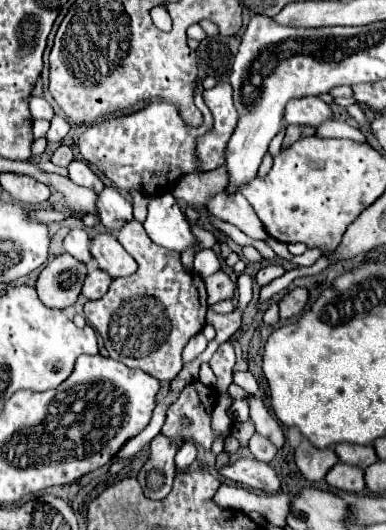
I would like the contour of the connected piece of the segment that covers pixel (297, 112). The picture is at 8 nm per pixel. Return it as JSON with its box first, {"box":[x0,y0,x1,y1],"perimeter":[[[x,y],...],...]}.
{"box":[285,97,331,127],"perimeter":[[[299,97],[287,103],[285,115],[287,125],[315,125],[319,127],[323,121],[331,119],[331,109],[319,97]]]}

